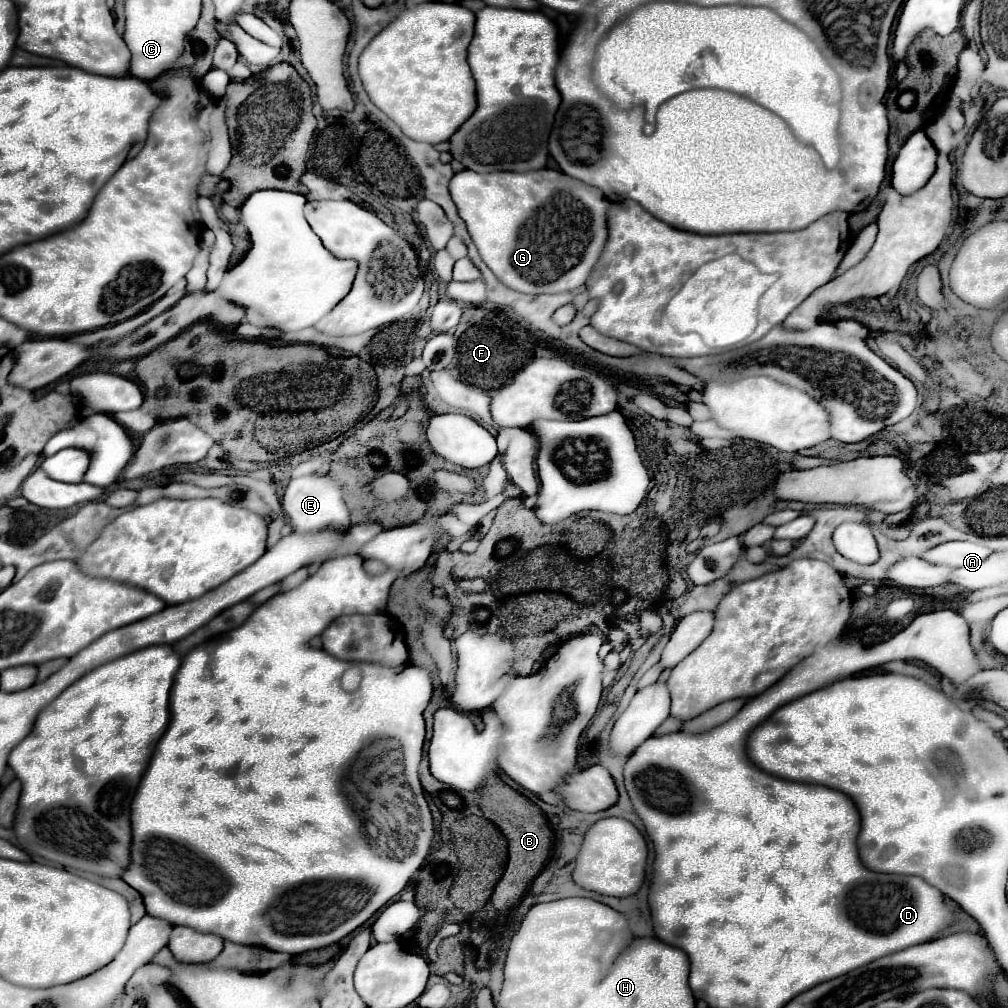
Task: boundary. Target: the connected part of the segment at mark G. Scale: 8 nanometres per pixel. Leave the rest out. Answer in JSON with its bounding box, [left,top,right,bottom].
[449,170,607,294]

